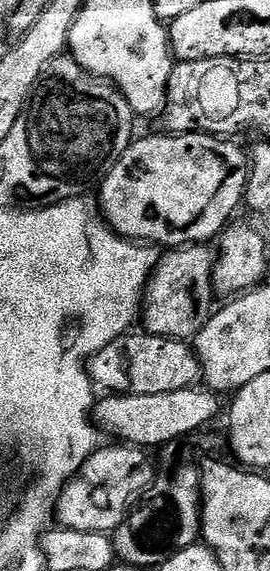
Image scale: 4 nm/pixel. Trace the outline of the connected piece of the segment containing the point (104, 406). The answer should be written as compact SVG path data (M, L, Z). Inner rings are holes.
M187 389L176 393L135 395L110 393L93 404L94 419L106 431L119 435L121 442L143 449L161 449L166 443L184 440L187 435L201 432L218 415L219 396L209 389Z

